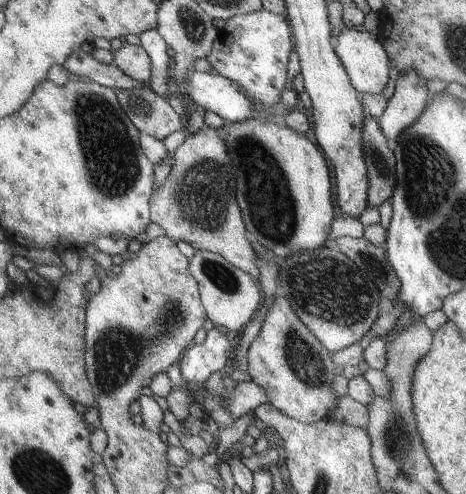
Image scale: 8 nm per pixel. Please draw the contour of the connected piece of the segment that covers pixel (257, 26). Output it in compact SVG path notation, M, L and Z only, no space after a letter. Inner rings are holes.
M266 9L229 18L222 30L222 36L214 44L206 60L220 74L240 84L240 90L248 90L248 95L264 106L272 106L280 101L286 86L288 56L292 52L292 30L284 22L282 14L274 14Z

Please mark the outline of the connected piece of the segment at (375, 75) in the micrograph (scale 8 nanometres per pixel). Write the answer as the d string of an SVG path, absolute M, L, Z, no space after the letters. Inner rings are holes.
M352 28L343 29L335 51L351 77L352 86L360 94L382 93L390 80L390 64L376 36Z

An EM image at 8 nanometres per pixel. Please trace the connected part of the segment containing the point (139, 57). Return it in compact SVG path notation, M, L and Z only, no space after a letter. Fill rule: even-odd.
M126 42L124 48L114 53L116 56L115 65L120 66L126 74L142 83L151 80L151 57L144 47Z

